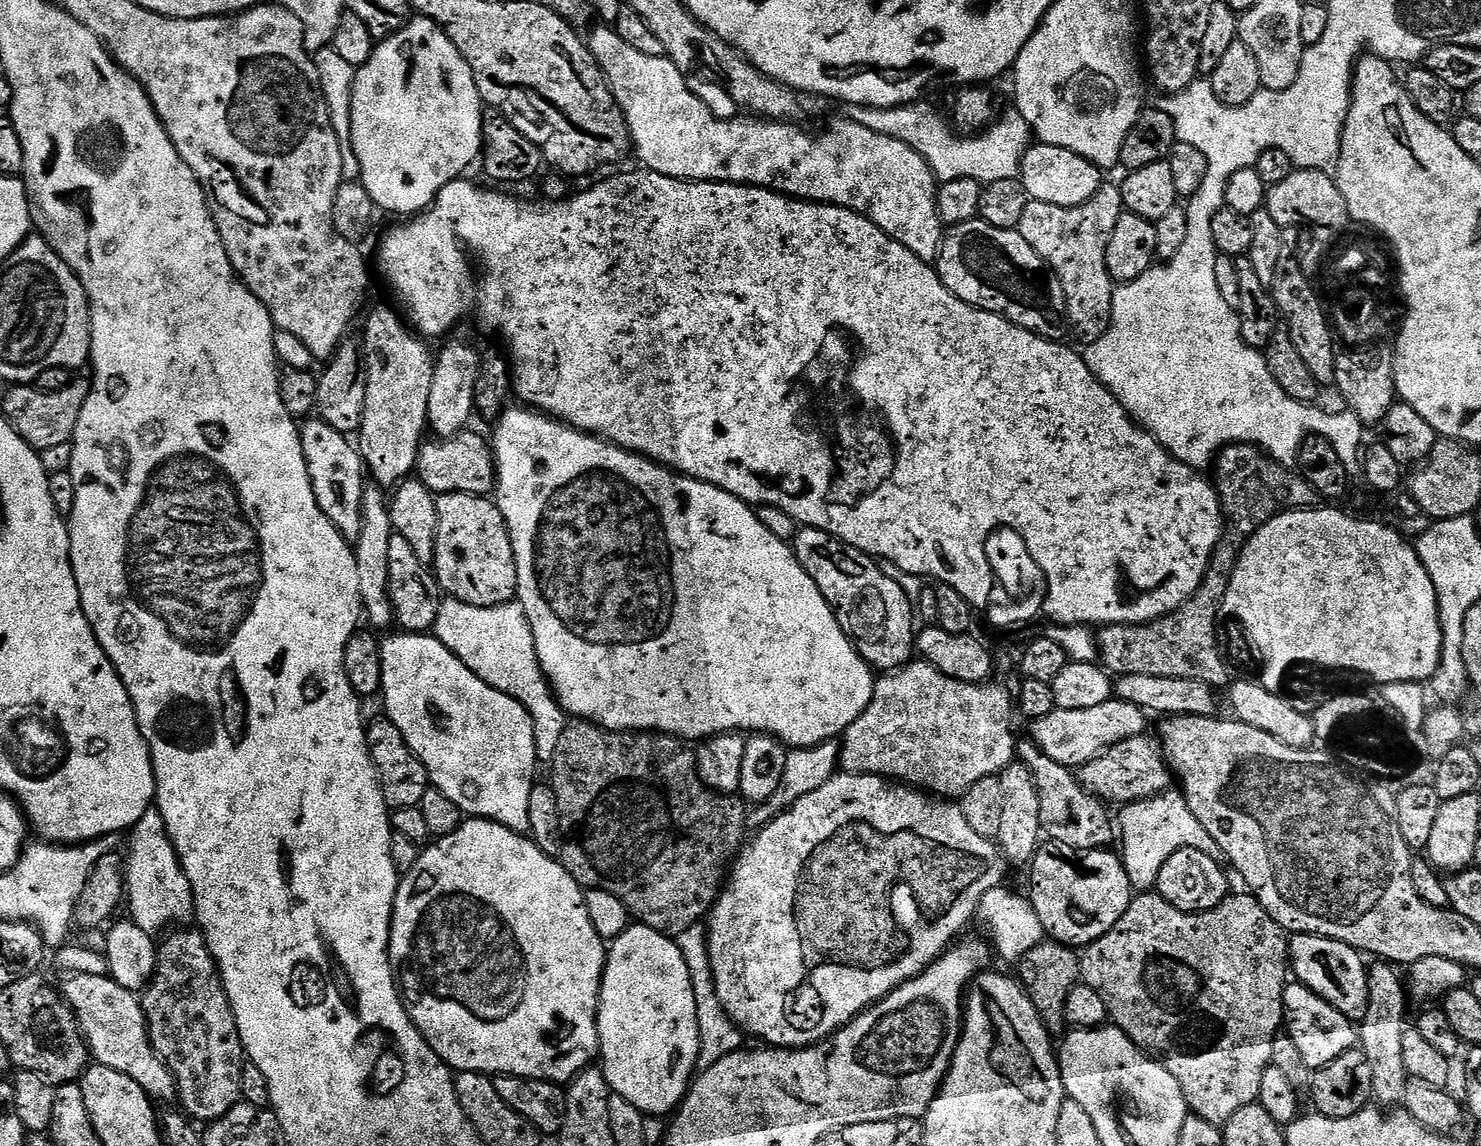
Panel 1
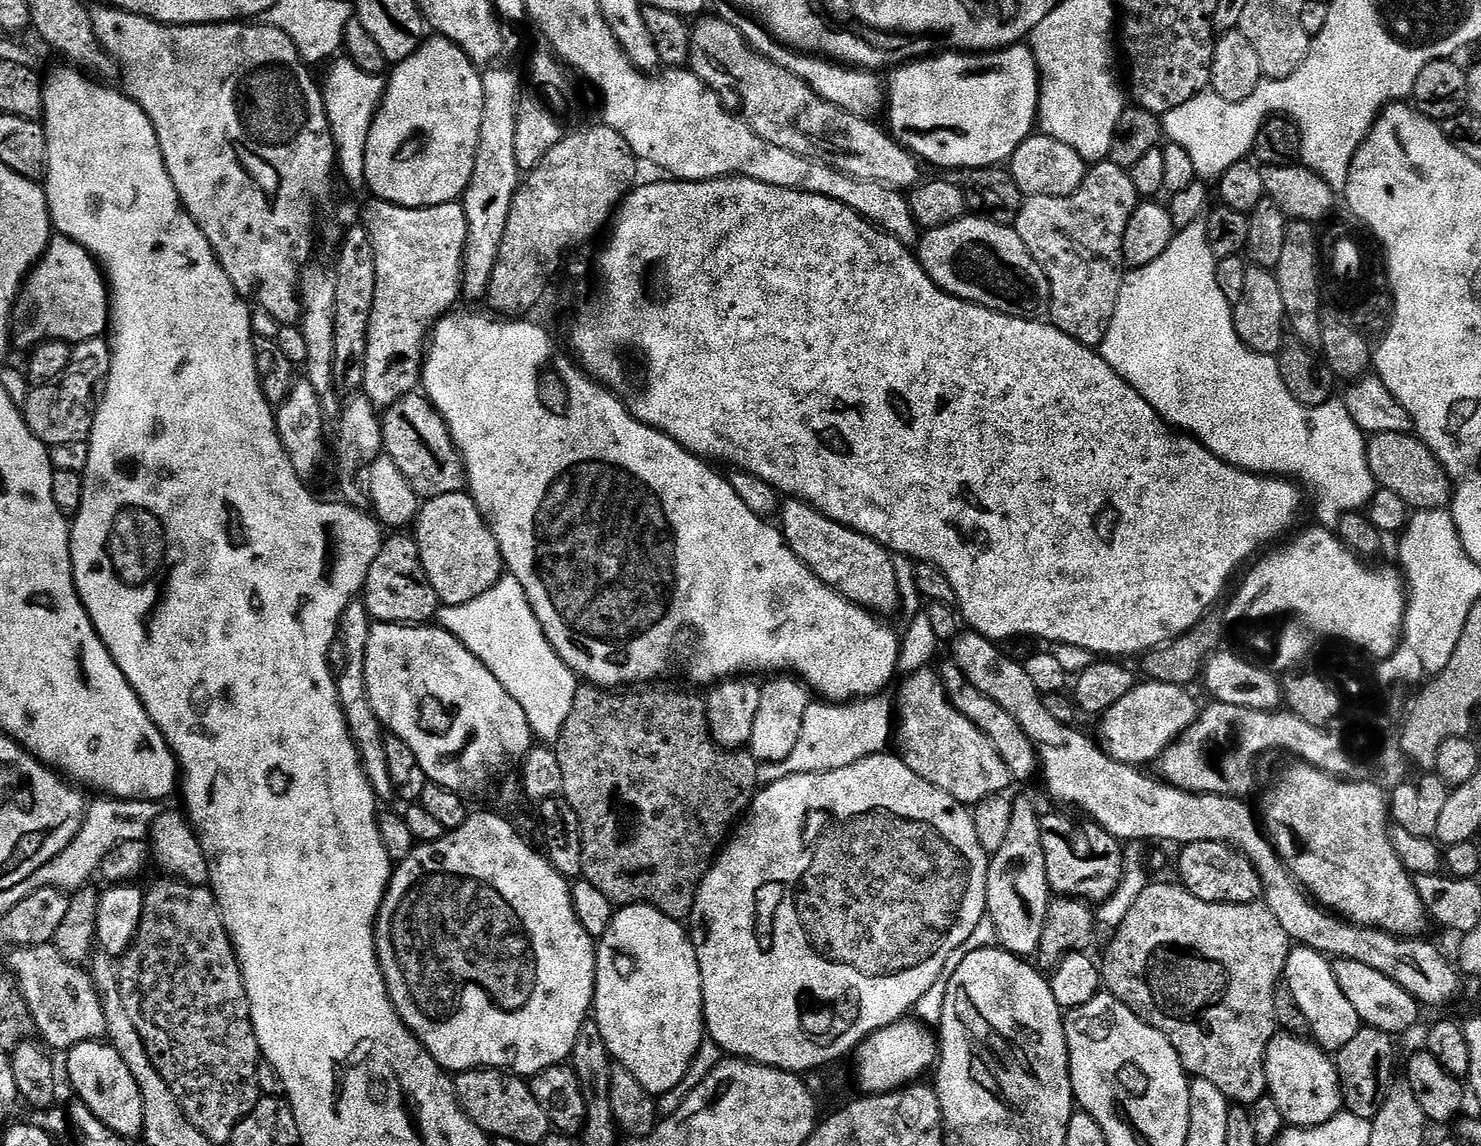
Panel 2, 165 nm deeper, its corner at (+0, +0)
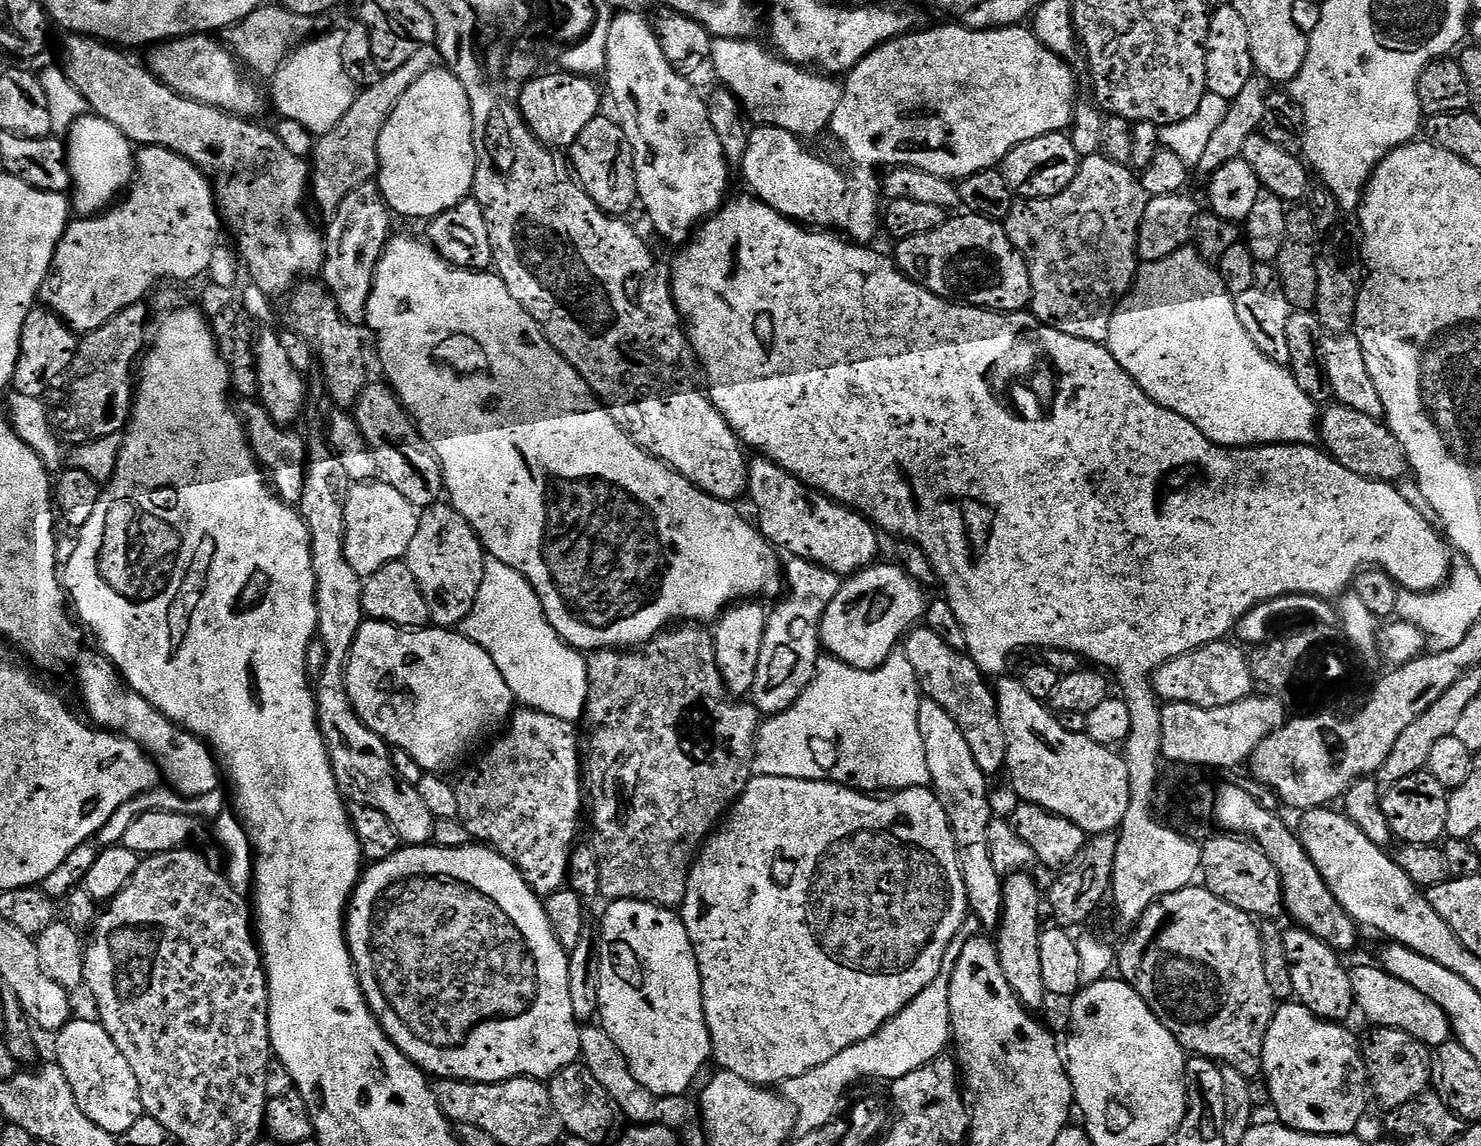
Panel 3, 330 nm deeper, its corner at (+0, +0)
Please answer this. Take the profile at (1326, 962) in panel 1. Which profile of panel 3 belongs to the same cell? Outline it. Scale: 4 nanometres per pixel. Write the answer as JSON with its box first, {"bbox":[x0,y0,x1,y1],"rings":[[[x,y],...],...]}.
{"bbox":[1352,964,1450,1046],"rings":[[[1364,964],[1352,972],[1352,989],[1359,1011],[1364,1011],[1373,1020],[1373,1025],[1409,1032],[1423,1044],[1439,1046],[1449,1043],[1450,1025],[1444,1011],[1433,1000],[1426,998],[1426,994],[1414,990],[1414,986],[1385,972],[1383,967],[1375,967],[1371,968],[1370,965]]]}

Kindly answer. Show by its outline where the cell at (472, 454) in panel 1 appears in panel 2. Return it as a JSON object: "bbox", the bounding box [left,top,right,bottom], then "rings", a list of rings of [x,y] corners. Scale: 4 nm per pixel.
{"bbox":[382,394,465,500],"rings":[[[423,394],[403,396],[394,402],[382,416],[384,452],[406,474],[410,486],[424,500],[433,500],[442,494],[465,491],[464,459],[452,440],[446,422],[432,401]]]}

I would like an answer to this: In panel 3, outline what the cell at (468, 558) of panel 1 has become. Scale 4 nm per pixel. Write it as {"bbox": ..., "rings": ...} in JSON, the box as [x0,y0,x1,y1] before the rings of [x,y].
{"bbox":[406,502,485,630],"rings":[[[441,502],[420,512],[418,534],[410,542],[406,563],[426,598],[435,627],[452,630],[463,625],[478,598],[485,559],[479,536],[451,503]]]}

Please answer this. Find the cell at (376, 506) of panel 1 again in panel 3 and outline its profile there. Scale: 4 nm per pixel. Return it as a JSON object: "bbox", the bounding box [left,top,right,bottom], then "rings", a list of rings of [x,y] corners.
{"bbox":[290,282,370,410],"rings":[[[312,282],[303,283],[290,296],[292,300],[292,320],[295,331],[299,332],[312,346],[315,359],[318,361],[318,368],[324,371],[324,380],[328,386],[328,392],[332,395],[332,400],[337,409],[352,410],[360,402],[360,395],[365,386],[370,383],[368,376],[368,356],[364,353],[364,336],[360,333],[359,323],[345,320],[340,308],[336,305],[335,298],[332,297],[323,287],[318,288]]]}

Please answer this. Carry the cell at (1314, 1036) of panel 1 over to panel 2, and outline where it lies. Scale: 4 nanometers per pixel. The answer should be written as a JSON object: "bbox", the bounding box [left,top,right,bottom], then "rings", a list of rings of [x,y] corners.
{"bbox":[1286,946,1362,1054],"rings":[[[1303,946],[1293,947],[1286,961],[1286,991],[1292,995],[1298,1011],[1304,1015],[1308,1023],[1311,1039],[1319,1044],[1325,1052],[1335,1054],[1362,1026],[1358,1018],[1358,1010],[1354,1010],[1352,1003],[1342,994],[1342,986],[1338,986],[1336,969],[1333,961],[1322,952]]]}

